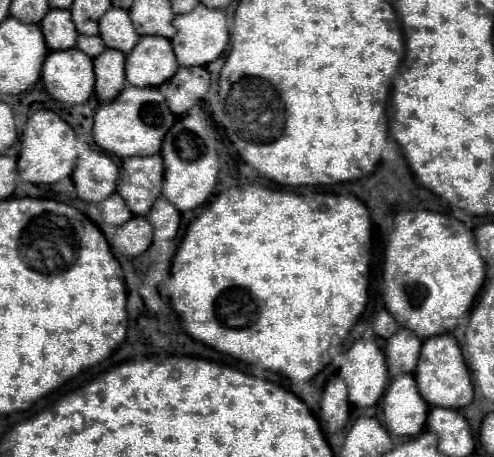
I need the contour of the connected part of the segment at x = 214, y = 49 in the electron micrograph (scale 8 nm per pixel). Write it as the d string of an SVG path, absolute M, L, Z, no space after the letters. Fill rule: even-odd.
M198 4L194 10L186 14L176 14L172 20L176 34L170 38L176 60L180 66L204 66L212 60L216 60L230 42L230 32L226 28L226 16L220 8L208 8L204 4Z

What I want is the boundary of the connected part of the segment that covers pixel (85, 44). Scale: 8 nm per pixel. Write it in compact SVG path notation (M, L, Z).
M80 34L80 36L78 36L78 42L76 42L76 48L82 50L82 52L86 52L90 58L94 58L94 56L98 56L106 46L102 44L102 38L100 38L98 34L94 34L94 36Z

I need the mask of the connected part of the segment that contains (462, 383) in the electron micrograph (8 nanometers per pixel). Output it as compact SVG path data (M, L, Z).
M452 334L430 336L430 340L424 340L414 378L418 384L418 392L430 404L446 406L446 408L462 408L462 406L472 402L472 394L474 394L472 378L466 370L462 350L460 350L460 346Z

